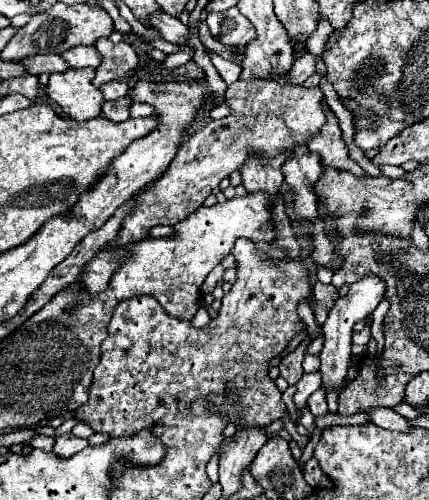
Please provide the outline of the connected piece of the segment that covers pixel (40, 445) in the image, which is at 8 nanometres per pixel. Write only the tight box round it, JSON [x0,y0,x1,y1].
[25,434,55,450]

